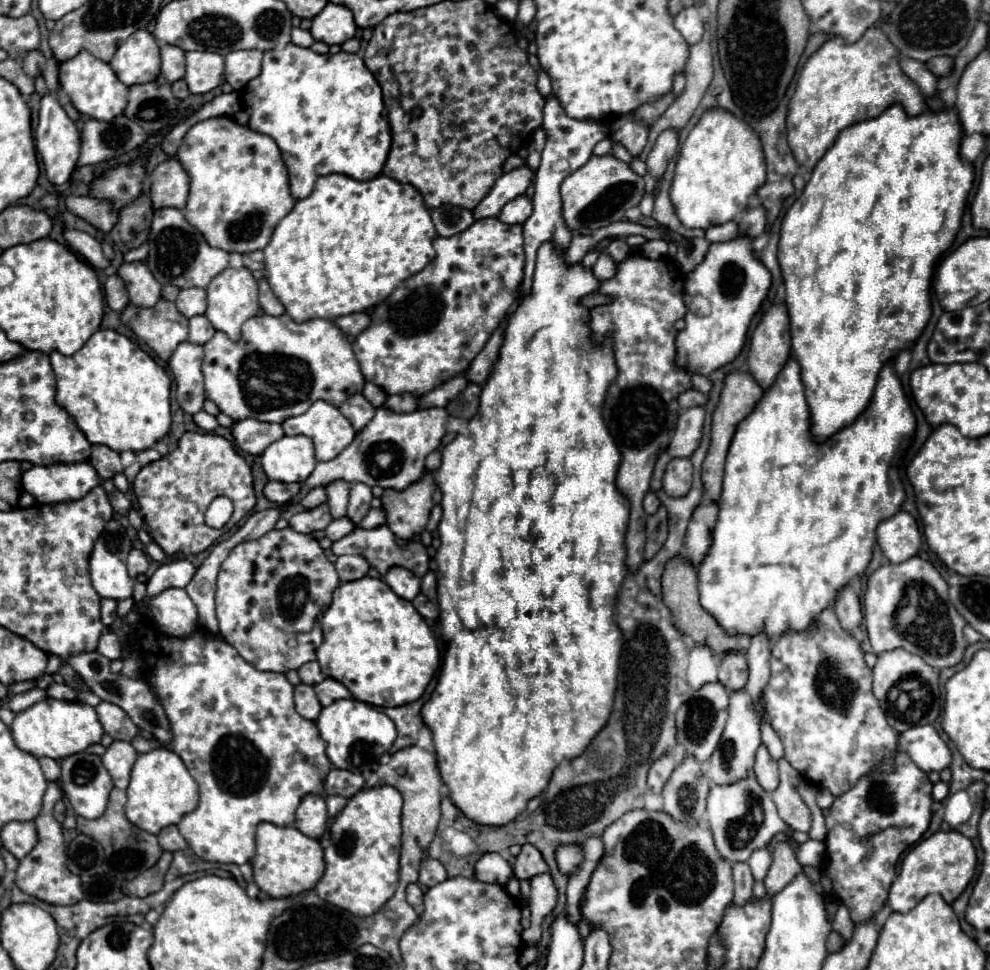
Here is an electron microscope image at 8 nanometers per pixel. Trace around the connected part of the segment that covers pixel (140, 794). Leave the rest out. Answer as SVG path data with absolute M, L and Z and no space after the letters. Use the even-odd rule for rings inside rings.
M154 748L138 756L126 794L126 818L150 834L158 834L162 828L178 824L184 814L198 806L198 784L182 764L180 756L166 748Z

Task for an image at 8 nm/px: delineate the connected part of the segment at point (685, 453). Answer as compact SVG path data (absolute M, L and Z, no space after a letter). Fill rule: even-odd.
M704 408L684 410L676 424L676 434L668 444L670 458L690 458L694 450L700 446L704 428Z

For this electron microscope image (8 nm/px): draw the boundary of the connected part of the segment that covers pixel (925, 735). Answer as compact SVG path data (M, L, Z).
M914 726L900 734L898 748L902 748L912 762L924 772L942 772L950 766L952 754L934 726Z

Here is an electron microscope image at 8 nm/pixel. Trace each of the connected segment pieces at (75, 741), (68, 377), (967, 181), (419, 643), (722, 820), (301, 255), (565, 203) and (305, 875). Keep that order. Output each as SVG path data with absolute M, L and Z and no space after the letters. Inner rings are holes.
M44 698L42 702L30 706L24 712L18 712L12 726L12 738L16 746L36 758L48 756L48 758L66 758L72 754L78 754L86 750L92 744L98 744L104 728L98 722L98 716L92 706L82 702L66 702L66 700L54 700Z
M98 330L90 340L74 354L62 356L60 352L50 352L50 364L56 374L56 402L72 416L76 426L86 434L90 444L104 444L114 452L140 452L152 448L160 438L166 436L172 416L170 416L170 378L168 374L132 340L114 332Z
M894 104L878 118L858 122L840 132L836 142L824 154L824 158L816 164L812 178L808 180L802 196L792 204L782 220L780 230L780 244L778 244L778 262L782 268L782 278L786 286L786 308L790 316L790 336L792 336L792 356L800 364L802 384L806 388L806 402L810 408L810 434L816 442L826 442L830 436L840 432L842 428L850 426L870 404L874 386L878 380L880 370L892 362L900 352L910 350L918 336L922 334L924 326L930 320L930 282L934 276L936 260L952 246L956 232L962 222L964 206L968 192L974 180L972 164L960 158L960 140L962 140L962 126L958 124L956 112L924 112L920 116L906 116L902 106Z
M364 576L360 580L340 584L334 590L334 600L330 608L324 612L320 624L324 632L324 642L316 650L316 656L322 668L322 674L346 684L352 696L360 702L382 706L382 708L410 704L424 694L428 682L432 680L440 664L436 640L428 624L424 622L424 618L416 612L412 602L402 600L400 596L394 596L394 592L390 592L390 586L380 578Z
M750 776L750 780L740 780L738 784L730 784L726 788L710 788L706 820L710 824L718 854L732 864L746 862L754 850L766 848L778 834L778 830L784 828L776 812L776 804L772 802L772 794L764 792L754 776Z
M328 174L320 176L314 192L298 200L292 212L278 222L270 244L264 248L266 278L294 322L302 324L314 318L336 320L376 306L400 282L424 270L436 256L432 248L436 236L430 210L412 184L398 184L384 174L366 182L344 174Z
M592 156L588 164L570 174L560 188L562 194L562 218L568 230L578 228L602 228L622 220L628 208L640 204L644 196L644 178L636 176L628 164L614 156Z
M262 822L256 832L256 856L252 860L254 882L270 898L288 898L306 890L312 890L326 870L324 854L318 840L302 836L298 828L276 826Z

